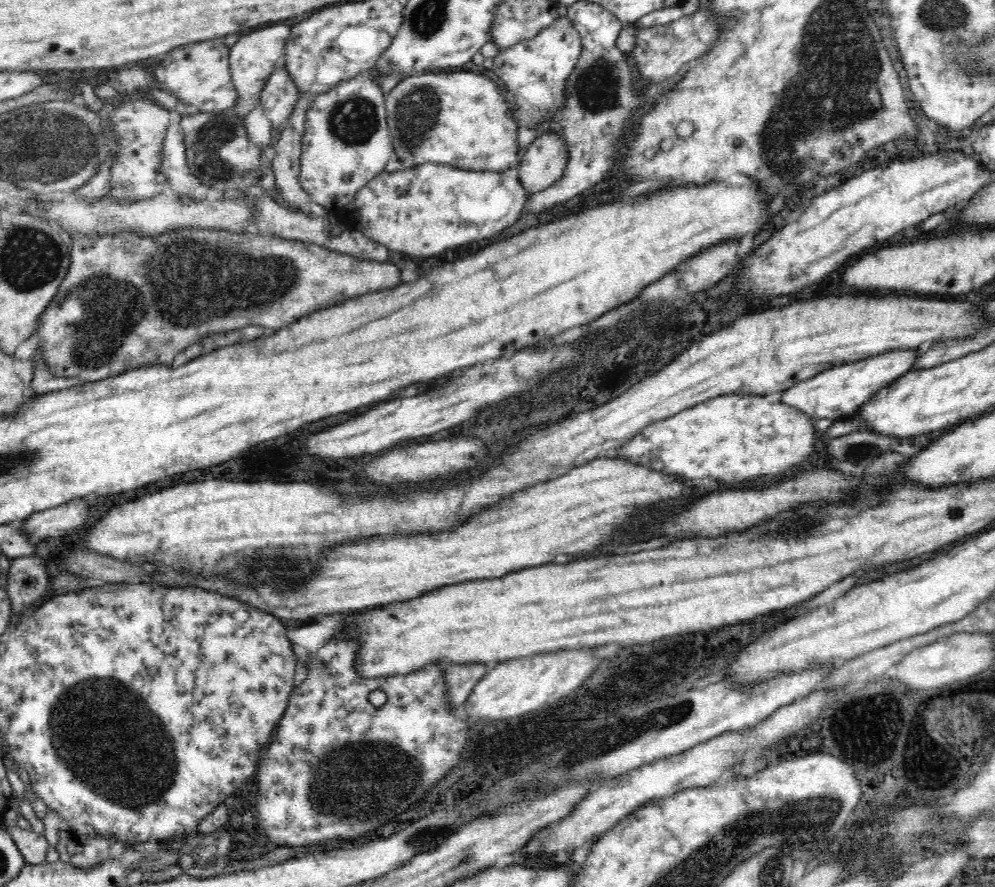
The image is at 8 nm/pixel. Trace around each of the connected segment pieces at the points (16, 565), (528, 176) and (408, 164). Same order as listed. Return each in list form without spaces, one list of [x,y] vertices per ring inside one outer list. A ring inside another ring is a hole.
[[[36,555],[16,557],[10,563],[8,573],[8,597],[11,600],[11,614],[21,616],[34,603],[44,597],[51,578],[46,571],[44,559]]]
[[[547,130],[531,142],[519,163],[519,181],[530,194],[550,188],[562,178],[569,151],[562,135]]]
[[[440,72],[440,74],[409,74],[402,78],[402,80],[386,94],[386,111],[388,129],[394,143],[394,150],[398,158],[402,162],[402,169],[409,169],[419,164],[436,163],[436,164],[450,164],[454,168],[464,170],[488,170],[488,171],[504,171],[512,166],[512,163],[518,158],[518,131],[519,124],[513,118],[514,113],[510,109],[510,103],[504,97],[502,86],[499,85],[495,78],[488,80],[486,76],[480,74],[472,74],[472,72]]]

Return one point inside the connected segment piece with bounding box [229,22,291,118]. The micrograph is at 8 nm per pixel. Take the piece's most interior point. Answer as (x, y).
(253, 58)

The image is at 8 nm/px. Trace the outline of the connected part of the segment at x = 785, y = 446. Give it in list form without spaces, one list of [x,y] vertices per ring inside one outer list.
[[[718,396],[716,400],[708,400],[698,404],[686,412],[680,412],[668,420],[660,420],[656,424],[648,424],[644,432],[632,436],[622,449],[616,450],[616,458],[630,458],[631,462],[640,462],[650,466],[652,470],[662,470],[666,474],[694,478],[714,478],[718,482],[732,484],[748,484],[756,480],[782,480],[788,474],[794,474],[798,464],[806,462],[816,448],[815,421],[807,414],[788,404],[768,404],[762,396]]]

